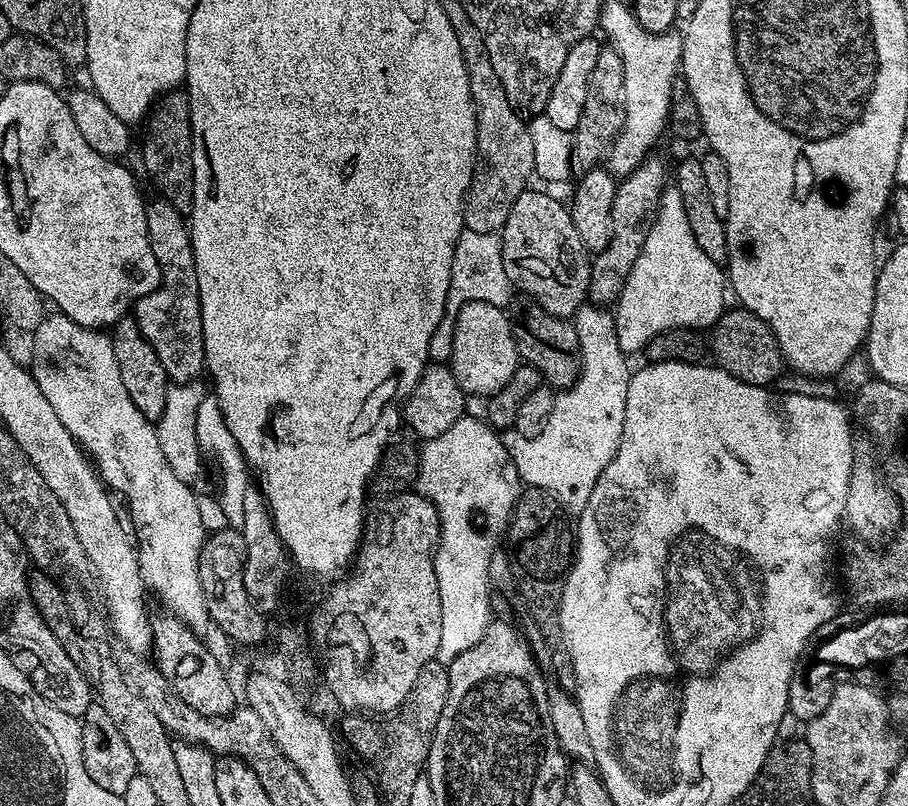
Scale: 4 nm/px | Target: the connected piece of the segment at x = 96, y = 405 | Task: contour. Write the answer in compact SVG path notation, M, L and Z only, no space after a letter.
M63 314L45 315L41 324L36 327L32 344L32 377L66 426L70 434L94 459L104 482L115 492L121 492L128 499L128 508L132 511L134 539L140 554L140 577L144 579L145 589L152 588L160 596L167 611L175 613L197 632L203 631L208 618L207 604L204 598L200 551L204 549L206 531L204 516L196 505L193 485L182 482L178 474L170 468L166 454L158 442L156 424L147 420L130 402L126 394L126 385L122 382L122 370L118 358L112 349L111 335L103 331L80 326L69 316Z

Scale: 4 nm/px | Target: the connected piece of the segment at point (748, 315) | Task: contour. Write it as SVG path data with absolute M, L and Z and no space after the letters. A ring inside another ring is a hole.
M729 307L711 329L711 359L742 382L761 386L775 385L776 375L782 370L785 371L786 361L780 355L780 347L772 327L762 322L762 318L758 318L758 314L754 314L750 309L735 307Z

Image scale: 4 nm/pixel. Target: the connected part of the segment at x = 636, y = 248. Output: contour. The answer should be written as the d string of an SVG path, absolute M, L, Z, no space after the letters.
M656 155L645 156L641 164L636 165L617 183L610 210L612 237L606 250L595 253L591 261L592 273L588 283L587 299L595 305L612 306L620 299L626 286L626 278L646 242L646 234L650 234L658 218L664 190L670 184L670 164L668 168L667 162Z

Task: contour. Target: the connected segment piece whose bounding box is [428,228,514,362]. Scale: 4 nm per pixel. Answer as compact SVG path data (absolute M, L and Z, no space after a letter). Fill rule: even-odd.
M465 228L460 233L454 250L450 290L444 307L444 317L434 330L434 338L430 338L429 361L448 362L453 359L456 315L468 302L486 302L504 306L512 295L514 295L512 283L510 278L506 278L506 266L502 266L499 235L497 233L479 234L478 231Z

